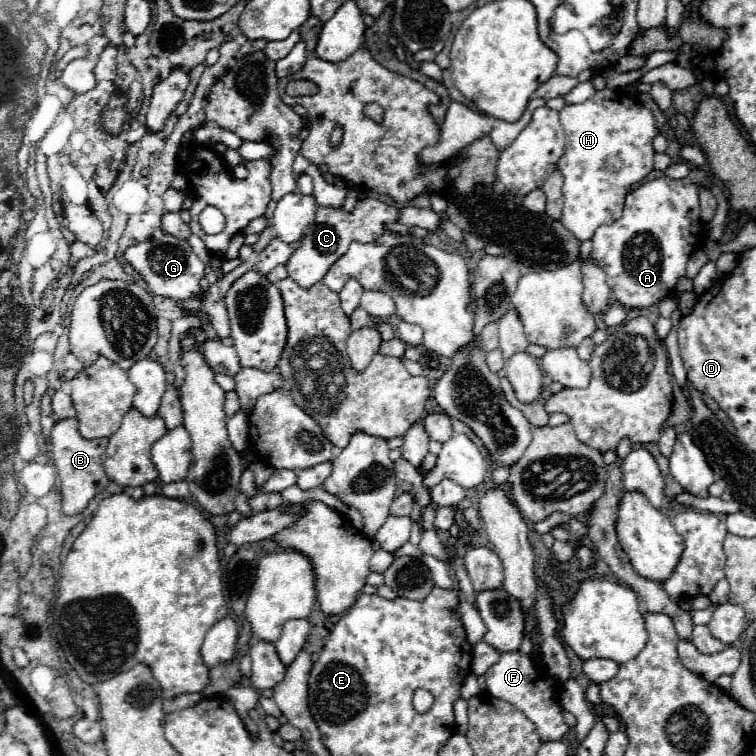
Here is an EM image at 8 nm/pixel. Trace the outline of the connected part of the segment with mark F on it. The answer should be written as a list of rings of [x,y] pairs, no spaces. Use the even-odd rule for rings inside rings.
[[[520,651],[502,653],[500,661],[486,671],[486,685],[492,697],[504,699],[516,709],[520,709],[536,725],[542,741],[558,741],[568,733],[570,727],[564,723],[564,717],[562,717],[562,711],[564,711],[560,701],[562,685],[558,677],[546,669],[538,669],[528,655],[522,655]]]

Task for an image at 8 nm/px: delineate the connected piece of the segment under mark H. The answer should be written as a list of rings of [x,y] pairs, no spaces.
[[[612,89],[596,91],[580,105],[566,105],[560,111],[560,121],[566,131],[566,149],[558,161],[564,175],[564,213],[560,221],[576,239],[588,241],[596,227],[612,225],[622,217],[630,187],[654,169],[652,139],[658,129],[650,109]]]

